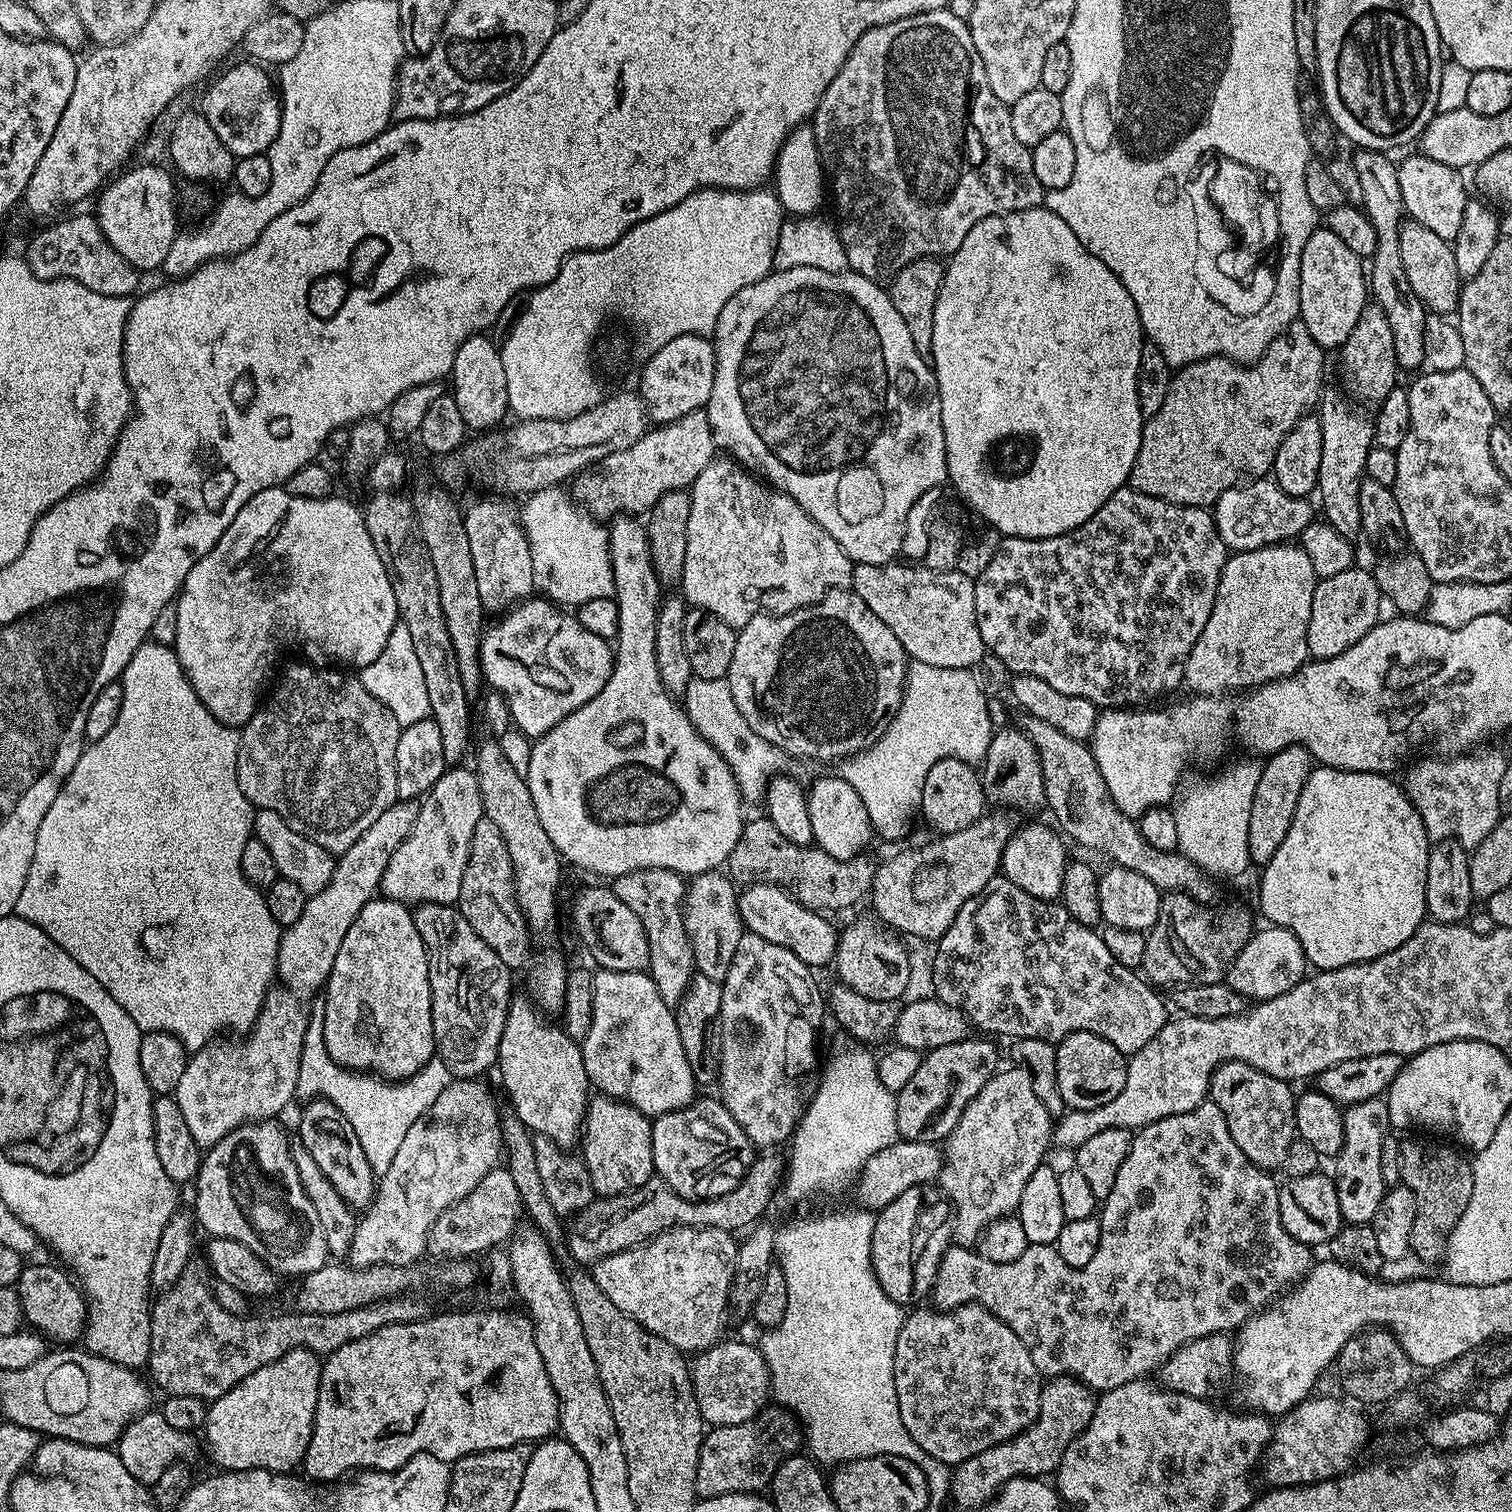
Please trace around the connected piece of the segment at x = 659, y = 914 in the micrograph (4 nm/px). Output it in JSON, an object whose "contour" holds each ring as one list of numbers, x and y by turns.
{"contour":[[643,868,630,874,622,874,611,881,612,892,630,910,634,910,642,930,646,930,646,942,650,946,650,962,647,971,652,977,654,986,669,1004,679,1004,688,983,692,981,696,959,690,946,690,938,684,929,684,909,686,907,686,880,679,872,665,868]]}

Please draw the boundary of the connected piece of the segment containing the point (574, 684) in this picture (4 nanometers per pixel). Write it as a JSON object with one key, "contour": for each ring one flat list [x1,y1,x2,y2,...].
{"contour":[[547,598,536,599,509,607,497,624,485,627,480,638,484,684,505,697,511,723,529,738,544,736,562,718,586,706,606,686,614,663,609,641,590,634,571,611]]}

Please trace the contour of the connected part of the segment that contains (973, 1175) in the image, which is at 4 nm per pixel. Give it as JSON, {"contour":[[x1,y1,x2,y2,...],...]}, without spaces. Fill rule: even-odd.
{"contour":[[1008,1066,1005,1072,997,1071,982,1086,942,1144,944,1165,940,1168,938,1187,952,1206,952,1234,957,1245,975,1245,980,1235,995,1220,1011,1216,1019,1209,1022,1190,1026,1182,1030,1182,1030,1174,1034,1174,1034,1170,1045,1163,1044,1154,1050,1149,1053,1127,1054,1117,1046,1110,1046,1106,1042,1106,1042,1102,1038,1102,1038,1094,1034,1094,1034,1082,1030,1082,1027,1068]]}

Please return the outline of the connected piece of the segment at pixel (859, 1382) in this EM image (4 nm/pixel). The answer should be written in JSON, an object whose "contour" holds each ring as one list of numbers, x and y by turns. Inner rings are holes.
{"contour":[[856,1206,853,1212,828,1212,817,1220,796,1220,788,1229,779,1233,776,1250,778,1253,778,1267,784,1271,786,1278,786,1314,778,1326,771,1329,761,1340,758,1340,760,1353,768,1363,768,1383,770,1396,779,1407,789,1411,796,1417,801,1429,803,1439,806,1441,807,1451,813,1460,821,1465,839,1466,847,1464,850,1460,861,1460,867,1456,901,1456,913,1460,918,1464,928,1479,928,1490,933,1497,940,1496,949,1491,950,1468,949,1465,936,1460,933,1456,925,1456,923,1450,910,1438,906,1426,902,1426,902,1414,898,1414,898,1394,894,1390,894,1346,898,1346,898,1330,902,1330,906,1312,901,1305,894,1303,886,1292,882,1290,874,1270,872,1269,872,1239,874,1238,875,1215,863,1206]]}

